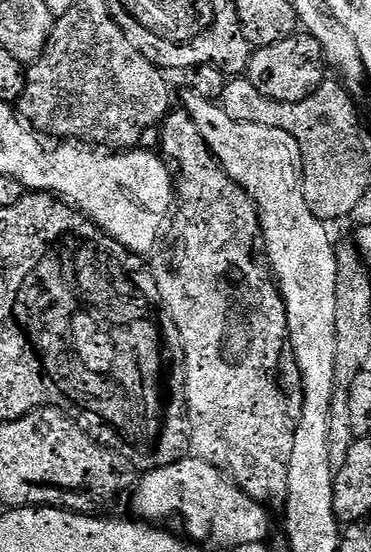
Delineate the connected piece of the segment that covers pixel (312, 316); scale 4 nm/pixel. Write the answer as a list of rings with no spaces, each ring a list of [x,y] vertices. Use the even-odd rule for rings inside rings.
[[[192,95],[188,99],[187,114],[191,115],[201,137],[208,143],[208,150],[216,157],[220,168],[229,175],[233,182],[244,192],[258,208],[259,221],[262,228],[262,242],[266,252],[267,262],[280,288],[280,295],[286,305],[288,314],[288,339],[294,363],[304,363],[304,370],[298,373],[299,382],[308,379],[308,371],[316,375],[316,367],[320,367],[320,351],[300,351],[300,347],[312,347],[312,339],[320,343],[320,339],[336,339],[336,264],[337,248],[332,247],[332,239],[328,236],[325,224],[319,217],[313,215],[306,205],[304,196],[304,172],[300,162],[298,139],[290,137],[283,126],[267,127],[257,123],[234,121],[225,113],[223,106],[207,103],[200,95]]]

